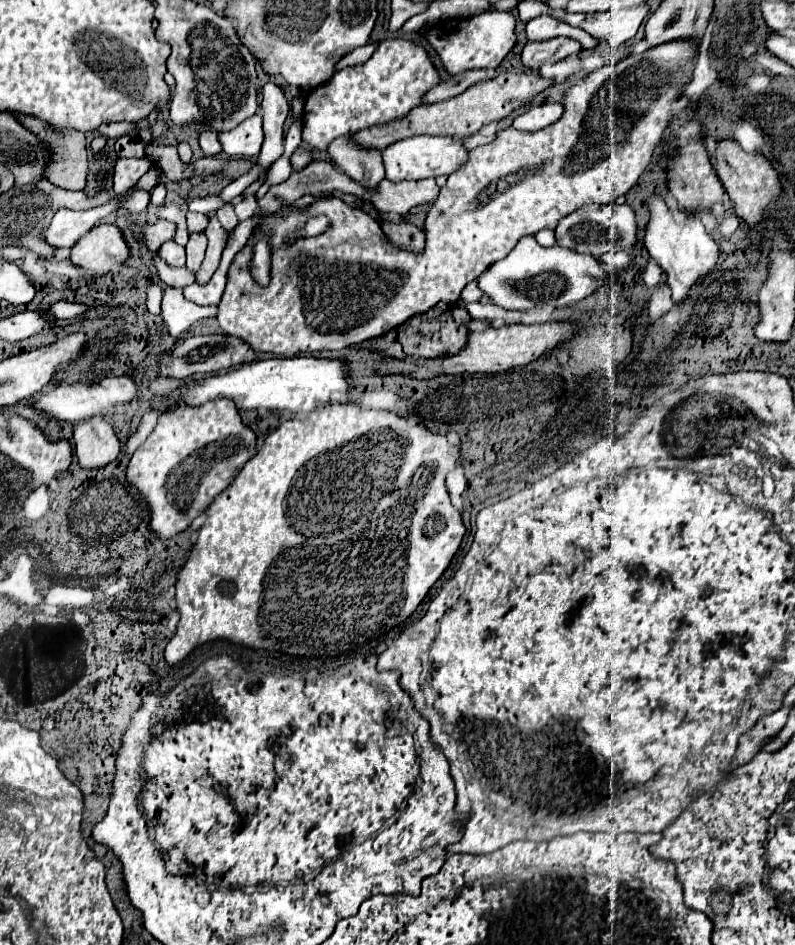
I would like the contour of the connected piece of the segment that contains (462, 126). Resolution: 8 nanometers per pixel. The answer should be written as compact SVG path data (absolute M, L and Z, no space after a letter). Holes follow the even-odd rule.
M515 72L499 74L491 80L485 80L485 82L471 86L469 90L455 96L453 100L419 106L417 110L413 110L413 114L409 114L409 118L401 118L401 122L389 122L385 126L373 126L373 130L361 130L361 132L353 134L351 140L365 150L371 150L371 148L385 150L385 146L389 146L397 140L405 140L405 138L419 136L419 134L463 136L465 138L465 136L477 134L483 126L509 116L515 108L523 106L527 100L531 100L535 94L549 88L551 84L553 84L553 80L541 78L535 74L515 74ZM491 102L493 102L493 106L491 106Z

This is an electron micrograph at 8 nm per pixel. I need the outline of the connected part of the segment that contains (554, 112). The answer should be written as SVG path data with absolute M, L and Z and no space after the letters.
M543 102L539 106L531 106L527 112L517 116L513 120L513 126L517 130L533 132L533 130L539 130L539 128L553 124L555 118L561 118L561 110L563 110L563 106L559 102Z

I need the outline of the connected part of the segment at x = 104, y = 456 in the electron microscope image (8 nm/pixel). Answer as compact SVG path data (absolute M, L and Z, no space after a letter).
M103 416L75 424L73 444L83 470L103 468L117 462L117 456L121 454L121 442L115 428L105 422Z

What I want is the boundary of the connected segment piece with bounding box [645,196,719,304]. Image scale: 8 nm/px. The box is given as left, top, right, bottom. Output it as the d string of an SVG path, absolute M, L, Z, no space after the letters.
M653 196L649 202L649 212L651 220L645 230L645 246L651 254L651 258L663 268L667 276L667 284L673 292L673 302L683 304L689 298L689 292L693 286L697 286L705 276L713 274L713 268L719 260L719 246L715 240L707 234L705 226L701 224L699 216L695 214L693 218L685 218L685 222L677 222L665 204L661 196Z

